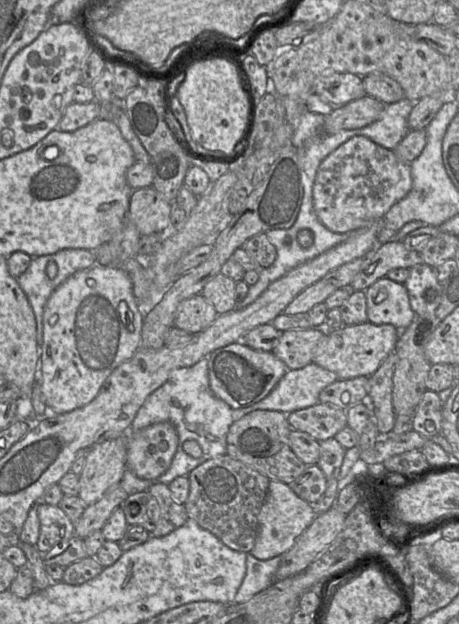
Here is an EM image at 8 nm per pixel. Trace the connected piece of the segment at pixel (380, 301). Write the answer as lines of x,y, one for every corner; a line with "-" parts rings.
382,277
364,290
368,322
375,325
391,324
398,330
406,329
415,313
403,283

